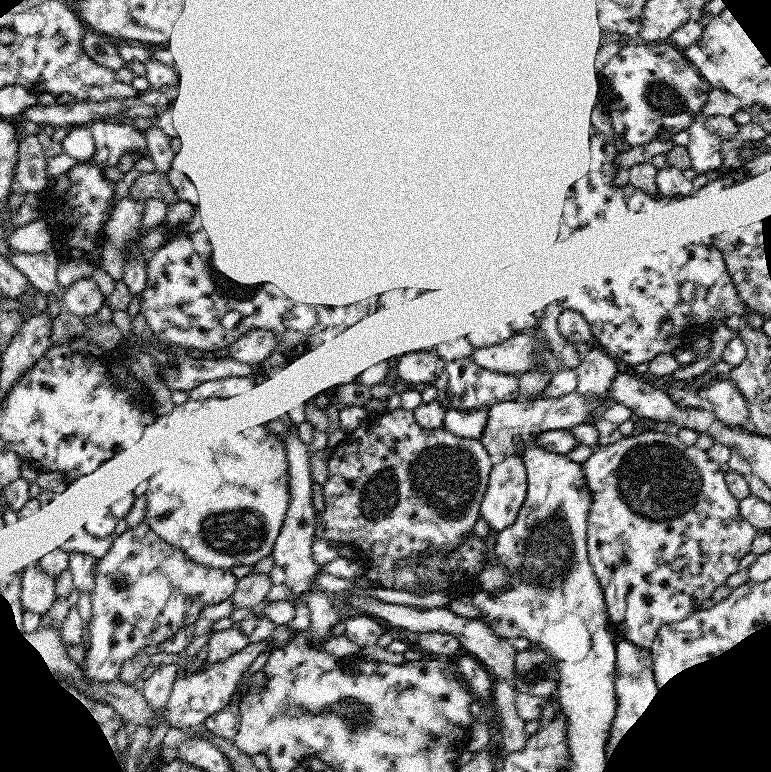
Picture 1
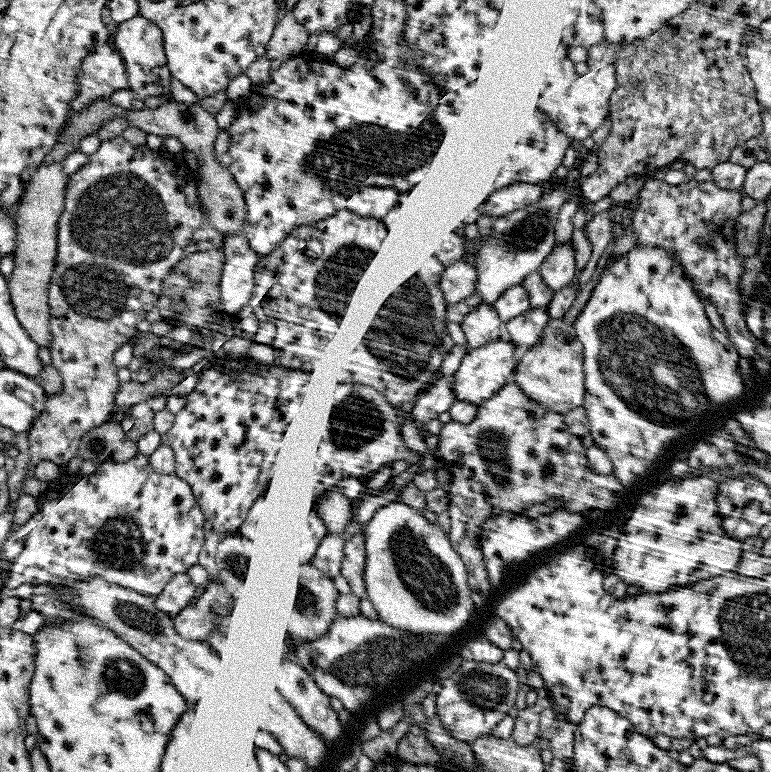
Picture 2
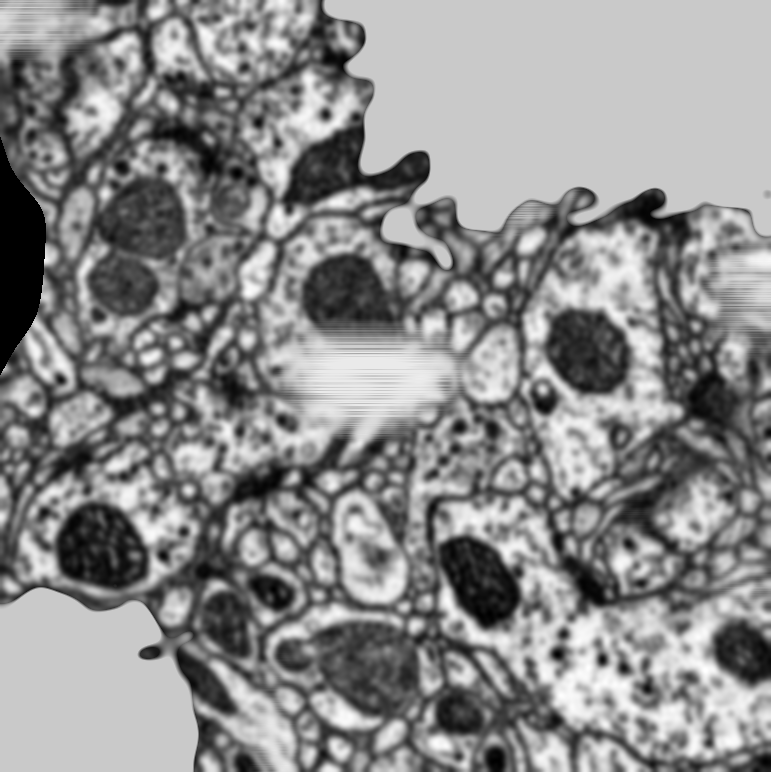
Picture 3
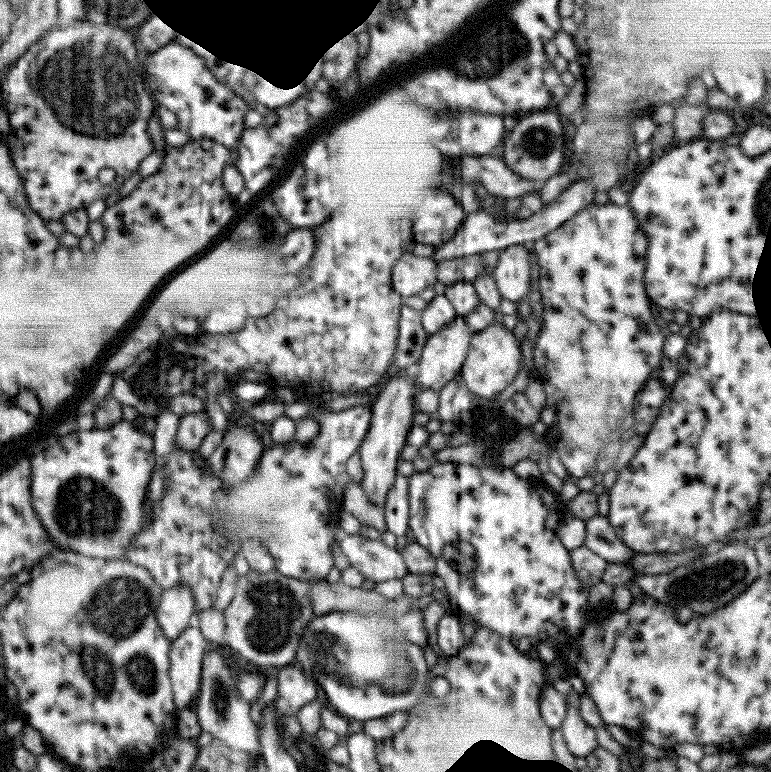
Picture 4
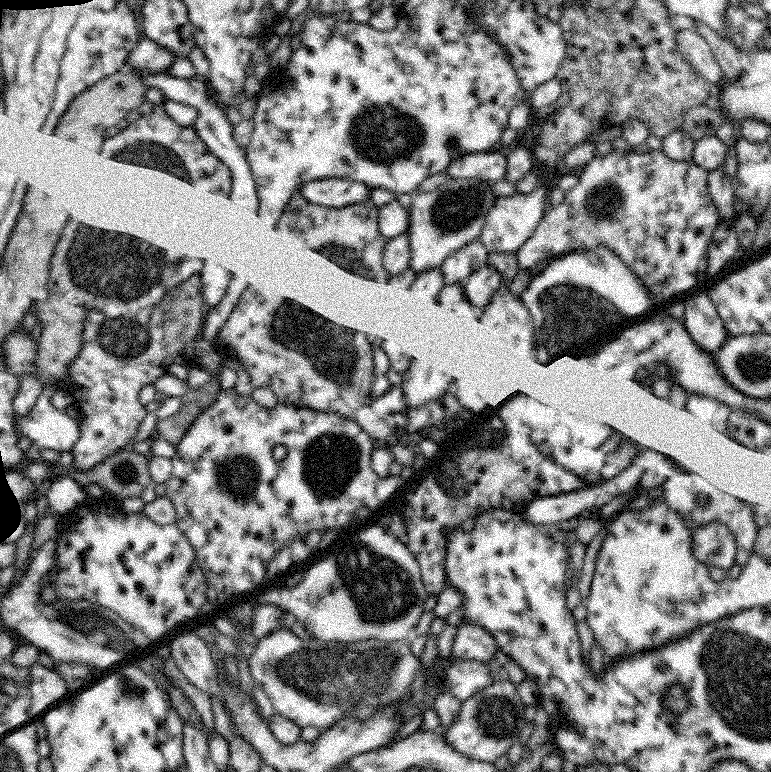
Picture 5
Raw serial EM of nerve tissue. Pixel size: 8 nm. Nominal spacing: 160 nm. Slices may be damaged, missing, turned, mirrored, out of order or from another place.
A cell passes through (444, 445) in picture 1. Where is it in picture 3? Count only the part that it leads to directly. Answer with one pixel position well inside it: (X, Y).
(456, 457)

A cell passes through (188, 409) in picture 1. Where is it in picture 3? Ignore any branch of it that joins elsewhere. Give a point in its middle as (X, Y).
(374, 568)

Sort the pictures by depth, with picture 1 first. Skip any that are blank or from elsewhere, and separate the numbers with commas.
1, 5, 2, 3, 4

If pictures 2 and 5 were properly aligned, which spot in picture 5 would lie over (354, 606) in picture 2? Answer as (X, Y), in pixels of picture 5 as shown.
(296, 616)

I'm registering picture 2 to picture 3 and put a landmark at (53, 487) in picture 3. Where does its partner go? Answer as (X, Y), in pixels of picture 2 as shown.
(43, 506)

